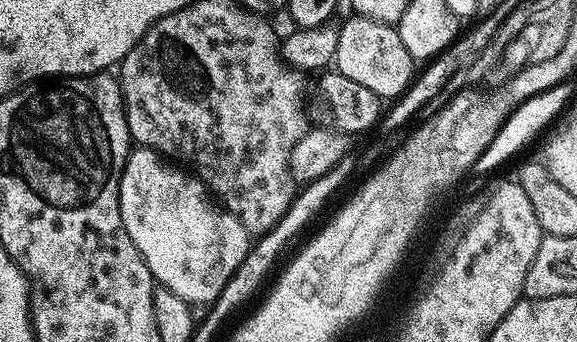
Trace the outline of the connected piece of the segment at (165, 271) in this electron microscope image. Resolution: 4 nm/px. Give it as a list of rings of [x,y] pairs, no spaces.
[[[138,146],[131,151],[122,171],[118,195],[124,226],[132,242],[140,250],[155,281],[161,287],[172,290],[172,294],[184,298],[192,306],[206,306],[217,300],[252,247],[251,237],[244,225],[233,214],[215,203],[206,185],[197,176],[175,166],[151,148]]]

